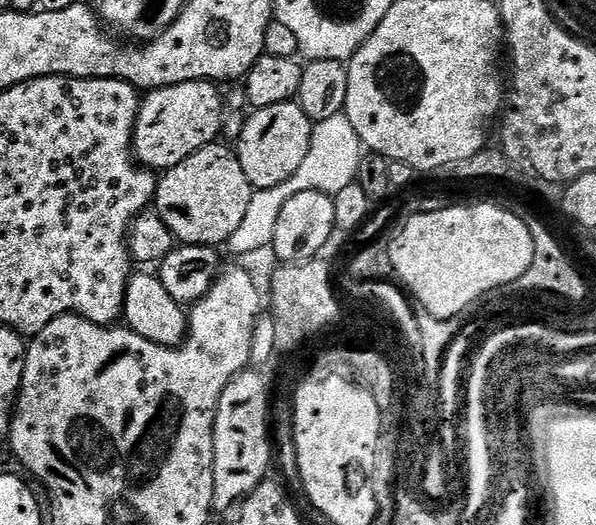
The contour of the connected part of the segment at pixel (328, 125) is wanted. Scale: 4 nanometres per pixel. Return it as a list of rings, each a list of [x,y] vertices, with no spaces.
[[[341,114],[315,124],[310,138],[310,150],[306,154],[306,159],[302,161],[302,166],[298,166],[298,170],[294,170],[294,174],[286,178],[286,182],[253,191],[250,207],[242,217],[238,230],[234,230],[234,234],[229,238],[227,251],[248,256],[251,252],[267,249],[274,238],[274,226],[278,226],[278,214],[282,214],[282,206],[286,206],[286,202],[290,202],[294,194],[302,194],[306,190],[335,194],[346,186],[357,183],[361,157],[360,139],[347,116]]]

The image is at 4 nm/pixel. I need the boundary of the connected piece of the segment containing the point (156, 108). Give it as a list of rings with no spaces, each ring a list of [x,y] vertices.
[[[191,80],[174,86],[151,89],[141,99],[136,129],[132,135],[134,156],[149,170],[167,170],[178,166],[190,154],[208,144],[217,143],[224,131],[224,100],[215,83],[210,80]]]

